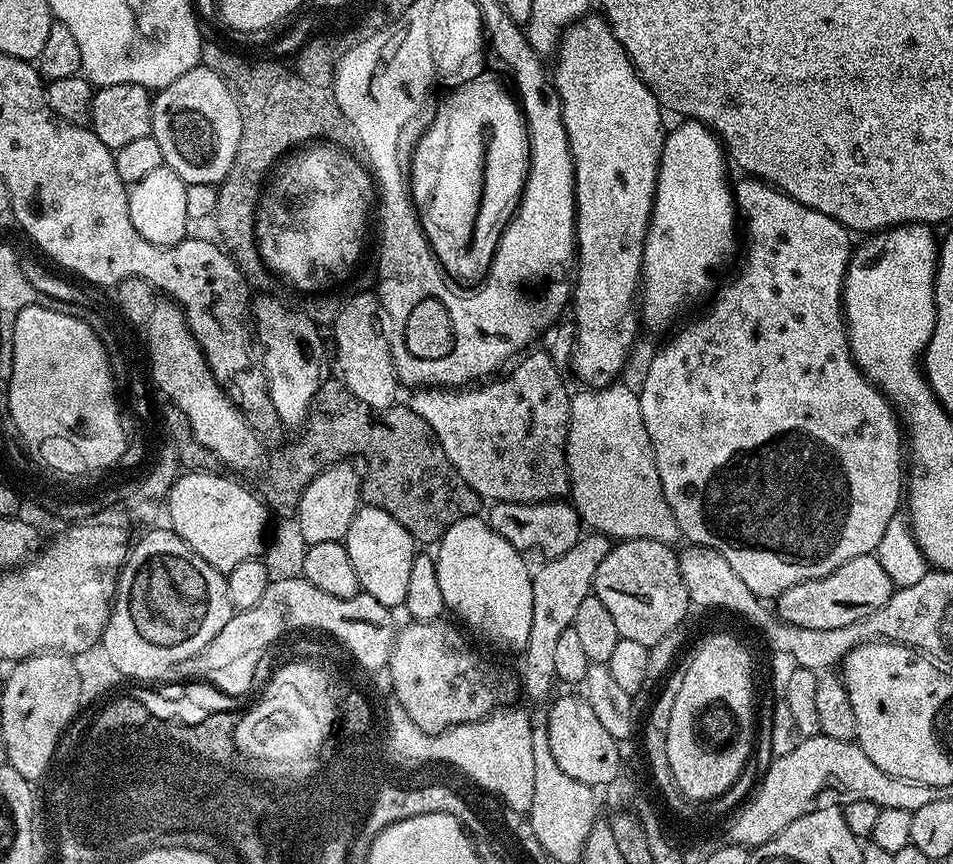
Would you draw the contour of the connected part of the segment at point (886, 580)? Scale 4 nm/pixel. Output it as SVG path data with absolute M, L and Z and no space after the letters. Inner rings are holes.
M869 554L850 558L850 562L842 562L838 570L822 578L810 578L806 582L798 582L798 586L782 590L780 596L775 597L774 612L783 623L806 630L838 630L886 606L893 591L890 574L886 574L882 562L875 554Z

